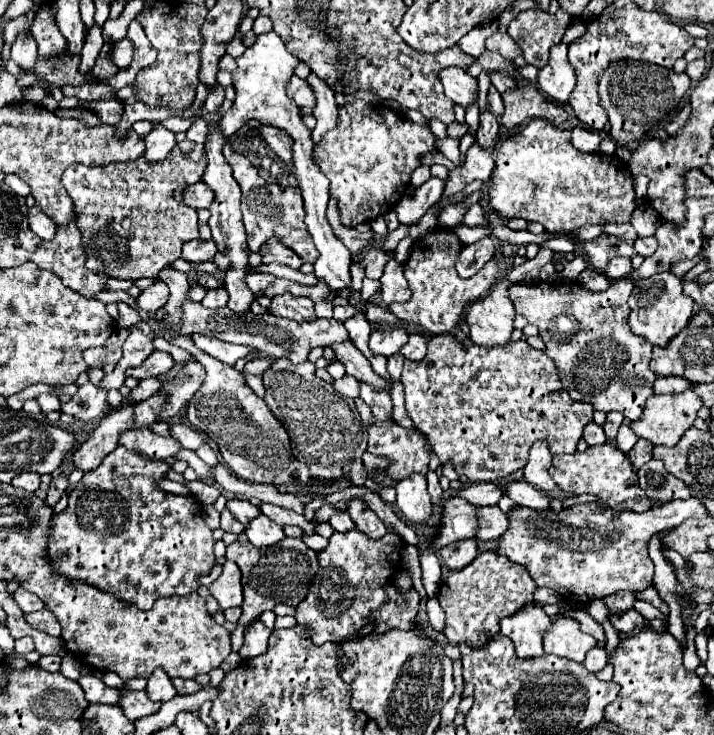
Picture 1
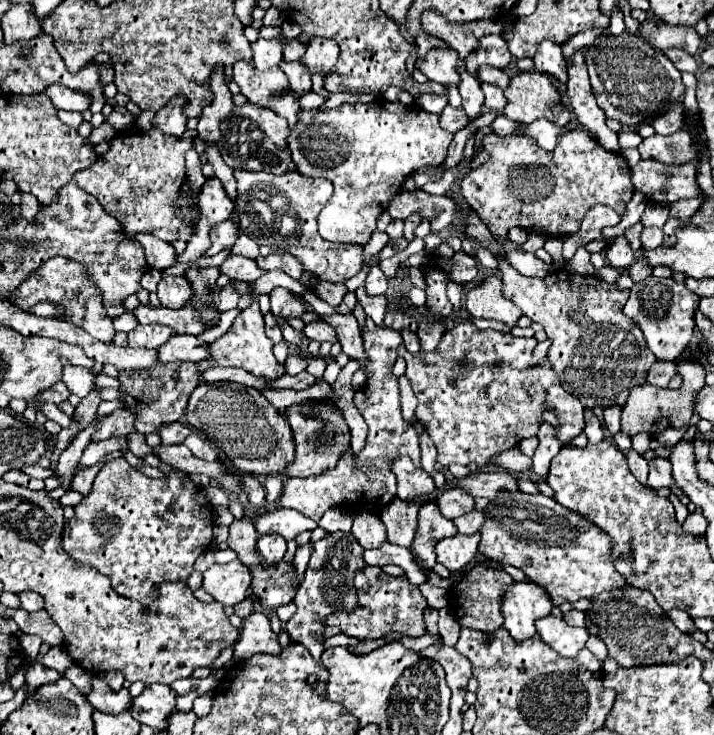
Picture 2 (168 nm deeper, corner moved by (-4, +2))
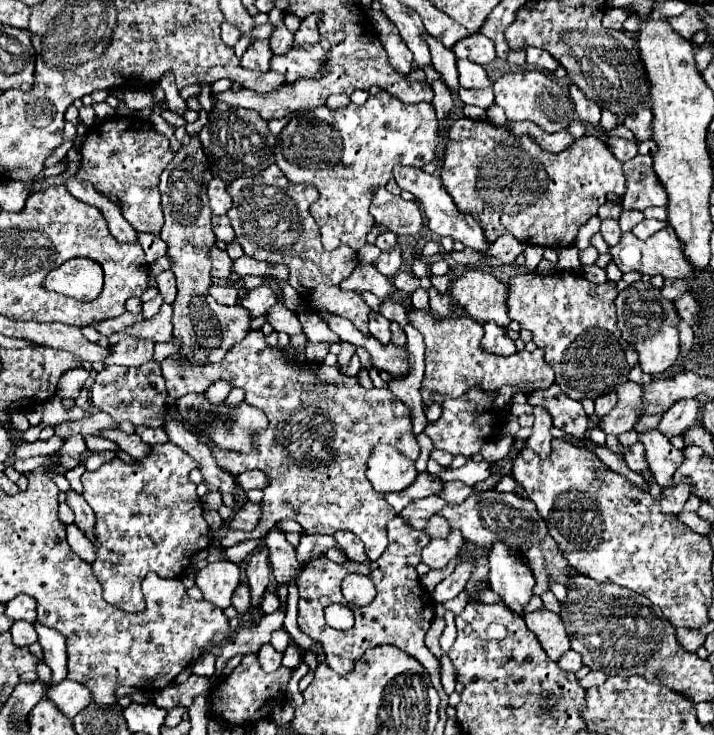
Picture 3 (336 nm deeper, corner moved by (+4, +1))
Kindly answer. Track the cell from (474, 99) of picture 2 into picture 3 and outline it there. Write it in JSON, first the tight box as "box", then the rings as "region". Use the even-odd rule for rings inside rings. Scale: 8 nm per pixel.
{"box":[423,32,459,90],"region":[[[423,32],[423,40],[427,42],[427,46],[431,50],[433,68],[441,74],[441,78],[445,80],[445,84],[451,90],[457,90],[459,88],[459,80],[457,80],[457,68],[455,68],[455,54],[453,54],[453,50],[447,50],[437,38],[433,38],[427,32]]]}

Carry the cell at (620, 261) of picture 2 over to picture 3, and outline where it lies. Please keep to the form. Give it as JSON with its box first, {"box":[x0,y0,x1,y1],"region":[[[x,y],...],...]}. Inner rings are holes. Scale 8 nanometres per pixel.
{"box":[601,220,621,246],"region":[[[603,220],[601,222],[601,234],[605,238],[605,242],[609,246],[615,246],[621,238],[621,230],[619,230],[619,222],[617,220]]]}

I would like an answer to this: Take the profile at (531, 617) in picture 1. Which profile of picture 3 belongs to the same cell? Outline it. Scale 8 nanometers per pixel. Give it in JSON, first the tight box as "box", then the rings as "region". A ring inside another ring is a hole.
{"box":[489,542,535,614],"region":[[[497,542],[489,550],[489,588],[497,592],[515,614],[523,614],[523,606],[533,596],[531,590],[535,586],[535,578],[527,562],[517,560],[519,558],[507,550],[505,542]]]}

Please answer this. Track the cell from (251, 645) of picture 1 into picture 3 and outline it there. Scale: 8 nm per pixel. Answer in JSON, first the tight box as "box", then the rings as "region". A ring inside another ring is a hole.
{"box":[259,644,281,672],"region":[[[265,644],[259,650],[259,664],[265,672],[275,672],[281,666],[281,654],[271,644]]]}

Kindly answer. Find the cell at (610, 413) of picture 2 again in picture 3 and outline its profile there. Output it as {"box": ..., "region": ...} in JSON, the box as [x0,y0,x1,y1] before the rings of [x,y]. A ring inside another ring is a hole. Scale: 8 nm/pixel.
{"box":[595,392,617,418],"region":[[[611,392],[611,394],[603,394],[595,400],[595,414],[597,418],[603,418],[609,410],[613,410],[613,406],[617,404],[617,394]]]}

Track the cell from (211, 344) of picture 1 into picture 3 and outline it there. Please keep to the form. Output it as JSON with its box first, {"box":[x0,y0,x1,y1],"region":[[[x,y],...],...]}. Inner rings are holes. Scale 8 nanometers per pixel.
{"box":[103,338,153,366],"region":[[[123,338],[119,344],[109,346],[111,354],[103,360],[105,366],[117,364],[117,366],[141,366],[149,360],[153,360],[153,346],[151,340],[137,340],[137,338]]]}

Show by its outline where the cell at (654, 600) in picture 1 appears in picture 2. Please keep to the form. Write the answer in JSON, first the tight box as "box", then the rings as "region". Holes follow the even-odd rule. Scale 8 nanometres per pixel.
{"box":[665,609,695,631],"region":[[[673,609],[673,611],[665,611],[667,613],[667,617],[673,621],[673,625],[679,629],[679,631],[691,631],[691,629],[695,629],[695,625],[693,625],[693,619],[691,617],[687,617],[687,613],[683,613],[683,611],[677,611],[677,609]]]}

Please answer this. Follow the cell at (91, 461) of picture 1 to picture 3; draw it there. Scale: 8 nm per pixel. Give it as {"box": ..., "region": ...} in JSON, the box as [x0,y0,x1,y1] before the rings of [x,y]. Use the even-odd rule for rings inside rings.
{"box":[65,490,99,550],"region":[[[73,490],[67,492],[67,500],[65,502],[69,504],[69,508],[75,514],[75,526],[91,540],[93,548],[97,550],[99,548],[99,542],[95,542],[95,514],[93,514],[91,506],[85,502],[83,496],[75,494]]]}

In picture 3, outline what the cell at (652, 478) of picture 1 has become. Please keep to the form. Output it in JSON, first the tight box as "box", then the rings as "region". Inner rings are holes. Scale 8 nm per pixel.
{"box":[621,442,649,474],"region":[[[635,442],[633,446],[623,446],[621,454],[623,454],[623,460],[627,462],[627,466],[633,472],[647,472],[649,474],[647,460],[645,460],[645,450],[643,450],[641,442]]]}

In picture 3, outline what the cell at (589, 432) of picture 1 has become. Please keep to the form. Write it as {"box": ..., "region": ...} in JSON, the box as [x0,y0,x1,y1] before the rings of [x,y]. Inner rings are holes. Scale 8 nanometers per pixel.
{"box":[527,386,587,438],"region":[[[551,386],[549,390],[539,390],[539,392],[531,392],[527,396],[527,404],[531,406],[545,406],[551,416],[553,416],[553,424],[577,438],[585,438],[587,436],[587,414],[581,406],[579,400],[567,398],[567,394],[563,394],[559,390],[559,386]]]}

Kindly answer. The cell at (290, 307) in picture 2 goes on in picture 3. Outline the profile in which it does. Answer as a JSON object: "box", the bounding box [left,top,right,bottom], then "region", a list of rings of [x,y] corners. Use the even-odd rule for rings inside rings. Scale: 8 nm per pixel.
{"box":[239,286,277,318],"region":[[[259,286],[259,288],[249,290],[243,296],[243,300],[239,302],[239,306],[243,306],[251,314],[251,318],[257,318],[257,316],[263,316],[267,312],[267,308],[271,308],[275,302],[277,302],[277,298],[275,298],[273,290],[267,286]]]}

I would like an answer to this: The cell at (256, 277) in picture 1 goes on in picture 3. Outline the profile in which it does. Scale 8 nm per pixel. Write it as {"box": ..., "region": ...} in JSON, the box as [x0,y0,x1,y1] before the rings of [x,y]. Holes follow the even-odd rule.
{"box":[209,244,233,278],"region":[[[213,244],[209,256],[211,256],[211,262],[213,262],[211,274],[213,274],[215,278],[227,278],[227,276],[231,276],[231,264],[233,264],[233,260],[229,258],[229,254],[227,254],[225,250],[219,250],[219,248]]]}

